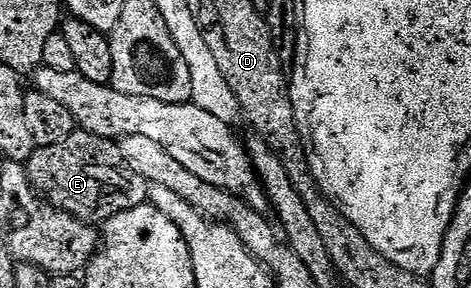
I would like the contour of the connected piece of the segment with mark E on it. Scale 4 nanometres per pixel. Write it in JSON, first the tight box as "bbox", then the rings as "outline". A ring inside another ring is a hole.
{"bbox":[25,128,148,224],"outline":[[[81,128],[75,129],[60,144],[39,146],[32,152],[32,156],[25,162],[27,176],[38,194],[49,205],[57,207],[72,217],[89,224],[105,223],[107,218],[116,216],[128,208],[143,205],[148,198],[148,183],[144,176],[136,176],[128,164],[124,164],[124,156],[120,156],[117,141],[101,138]]]}

